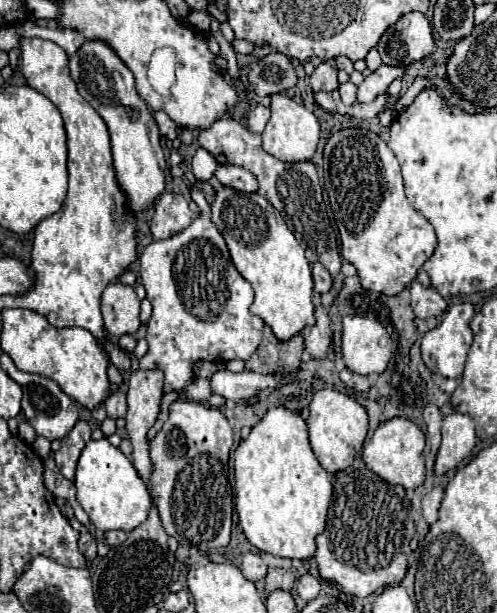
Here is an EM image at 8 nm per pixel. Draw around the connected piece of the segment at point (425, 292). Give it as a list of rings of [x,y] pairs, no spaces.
[[[417,280],[411,282],[409,292],[411,292],[411,308],[423,320],[439,316],[447,308],[447,300],[437,290],[427,288],[427,286],[419,284]]]

